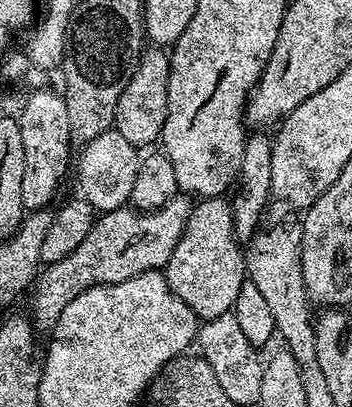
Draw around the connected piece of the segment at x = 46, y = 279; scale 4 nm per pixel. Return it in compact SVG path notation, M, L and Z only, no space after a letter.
M177 196L157 210L121 208L101 213L90 232L86 232L86 240L82 240L70 256L43 267L31 291L31 321L37 327L51 328L56 325L58 316L62 316L66 304L92 286L118 284L147 270L160 270L167 266L174 244L178 244L188 217L192 215L192 208L193 203L187 197Z

